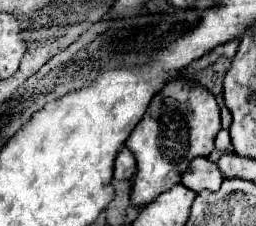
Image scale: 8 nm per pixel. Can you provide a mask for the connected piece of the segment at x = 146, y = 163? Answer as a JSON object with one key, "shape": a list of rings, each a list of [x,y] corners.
{"shape":[[[183,78],[167,82],[165,88],[155,94],[143,120],[133,128],[125,146],[135,154],[137,172],[133,176],[131,204],[145,208],[163,190],[181,182],[189,162],[197,156],[209,156],[215,148],[215,136],[221,130],[219,106],[211,92],[193,92],[195,88]]]}

